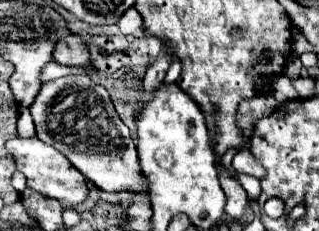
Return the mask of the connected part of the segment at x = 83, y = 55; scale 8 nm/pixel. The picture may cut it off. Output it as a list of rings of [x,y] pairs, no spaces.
[[[66,35],[56,41],[54,51],[52,51],[52,61],[60,65],[70,65],[70,67],[84,67],[90,63],[90,53],[82,45],[80,37]]]

